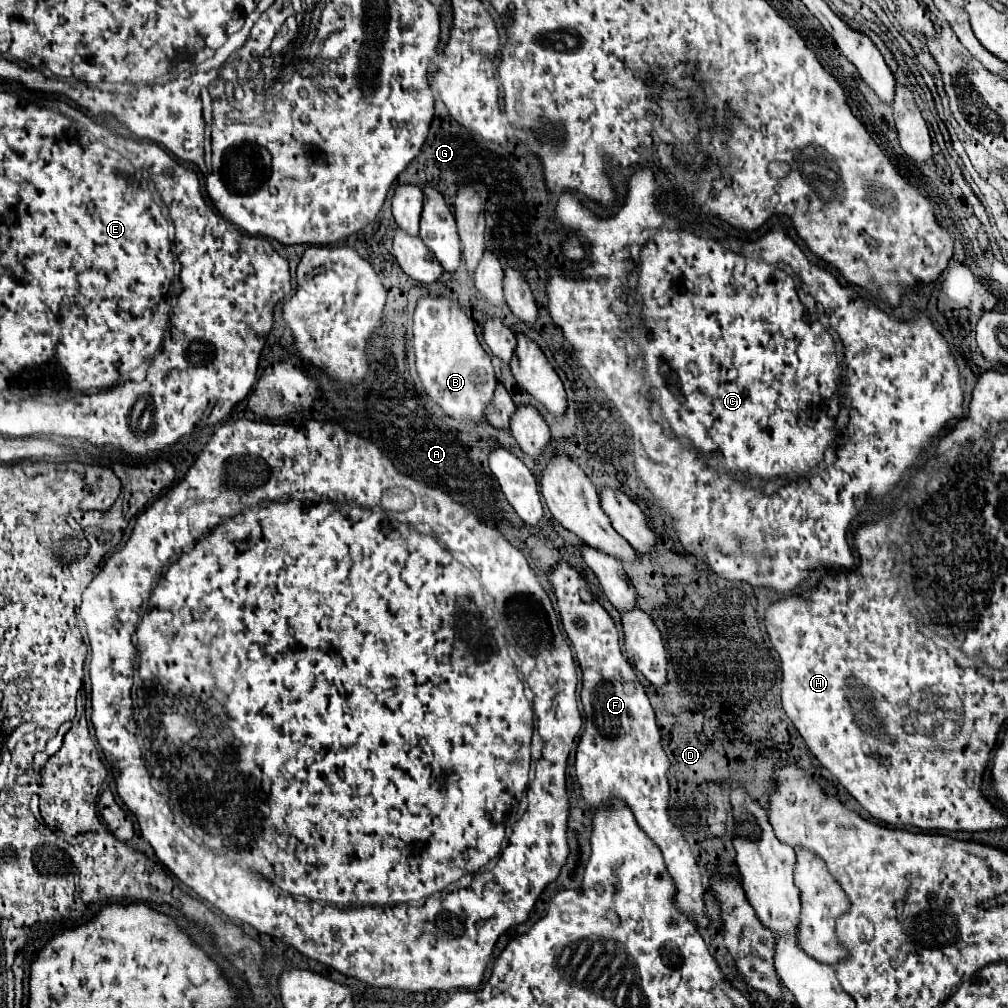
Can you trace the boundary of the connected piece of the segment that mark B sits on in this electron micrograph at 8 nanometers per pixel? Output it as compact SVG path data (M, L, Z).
M432 295L418 299L414 311L414 349L422 385L444 413L462 421L478 421L486 417L496 377L490 355L484 351L474 333L474 321L462 311L458 301Z

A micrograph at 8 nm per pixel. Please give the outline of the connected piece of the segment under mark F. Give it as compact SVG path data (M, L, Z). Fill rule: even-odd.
M566 561L556 563L548 571L548 583L556 595L562 625L576 651L578 665L582 669L580 699L586 713L586 727L582 731L576 749L576 777L582 789L582 797L594 813L594 807L608 805L610 799L624 799L634 811L638 825L648 831L654 843L660 847L666 867L674 877L678 895L676 903L696 925L706 927L704 915L704 887L696 859L680 835L678 827L668 817L668 757L660 745L660 733L656 727L654 709L638 681L632 665L620 651L618 631L608 611L598 603L588 581Z

